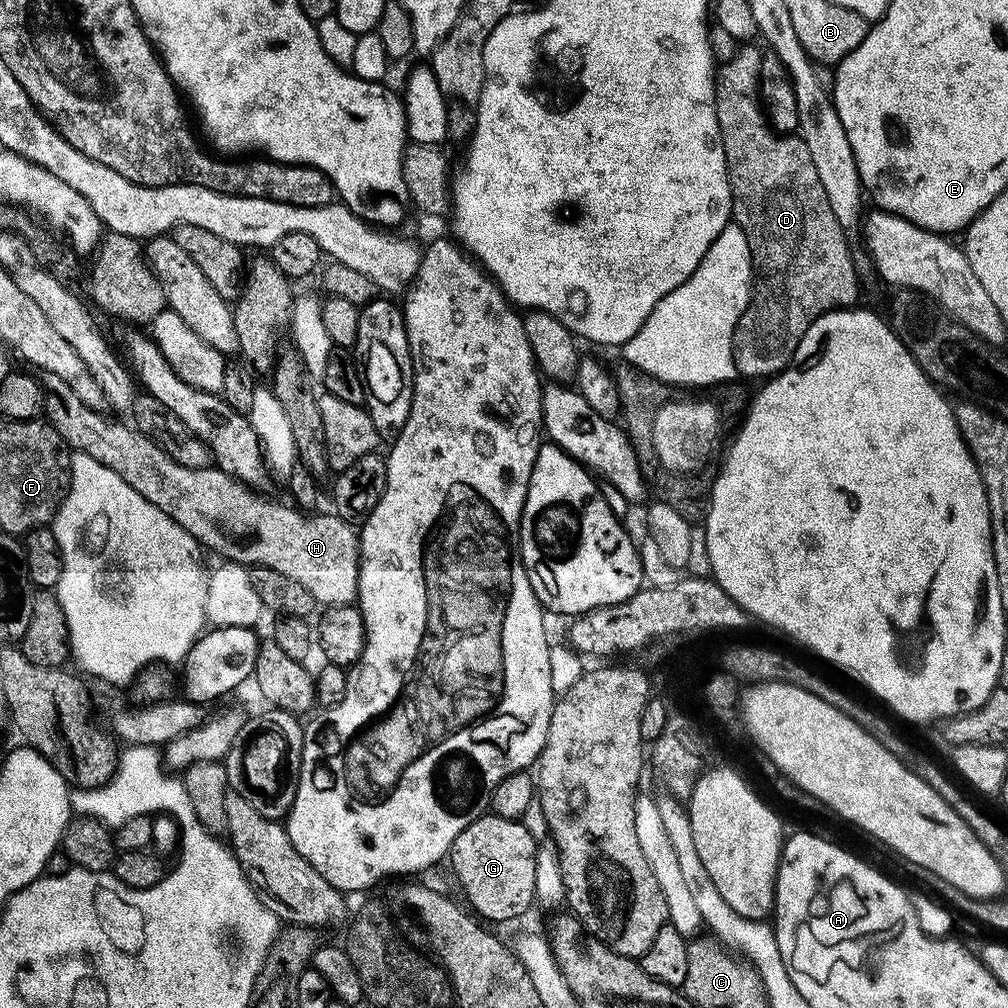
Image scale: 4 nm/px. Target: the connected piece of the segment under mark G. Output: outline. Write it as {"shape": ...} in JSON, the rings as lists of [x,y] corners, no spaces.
{"shape":[[[485,814],[479,816],[458,838],[454,838],[450,861],[452,872],[460,882],[460,888],[468,899],[467,905],[481,921],[516,920],[528,912],[528,907],[536,900],[536,849],[538,840],[532,837],[530,829],[520,820],[511,820]]]}

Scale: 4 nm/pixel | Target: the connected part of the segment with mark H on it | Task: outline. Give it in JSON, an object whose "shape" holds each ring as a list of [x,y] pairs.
{"shape":[[[49,372],[39,373],[40,382],[44,385],[44,411],[49,424],[62,434],[62,438],[68,443],[73,453],[84,452],[94,462],[102,462],[118,478],[126,482],[126,486],[134,486],[146,502],[158,506],[162,514],[174,518],[182,530],[186,530],[196,539],[201,549],[209,548],[212,552],[220,555],[219,559],[224,562],[242,564],[245,566],[259,566],[278,570],[278,574],[286,574],[294,582],[306,586],[310,594],[315,598],[317,605],[337,608],[343,604],[355,605],[357,603],[356,591],[358,590],[358,574],[360,573],[360,542],[358,532],[353,525],[335,514],[318,516],[319,514],[305,515],[303,511],[284,504],[275,504],[272,500],[263,500],[259,491],[253,490],[249,485],[234,479],[226,474],[221,468],[209,466],[207,468],[191,468],[182,466],[162,450],[162,446],[151,440],[145,432],[131,423],[123,424],[123,419],[107,420],[103,411],[86,406],[74,390],[70,390],[67,382],[62,382],[58,374]]]}

